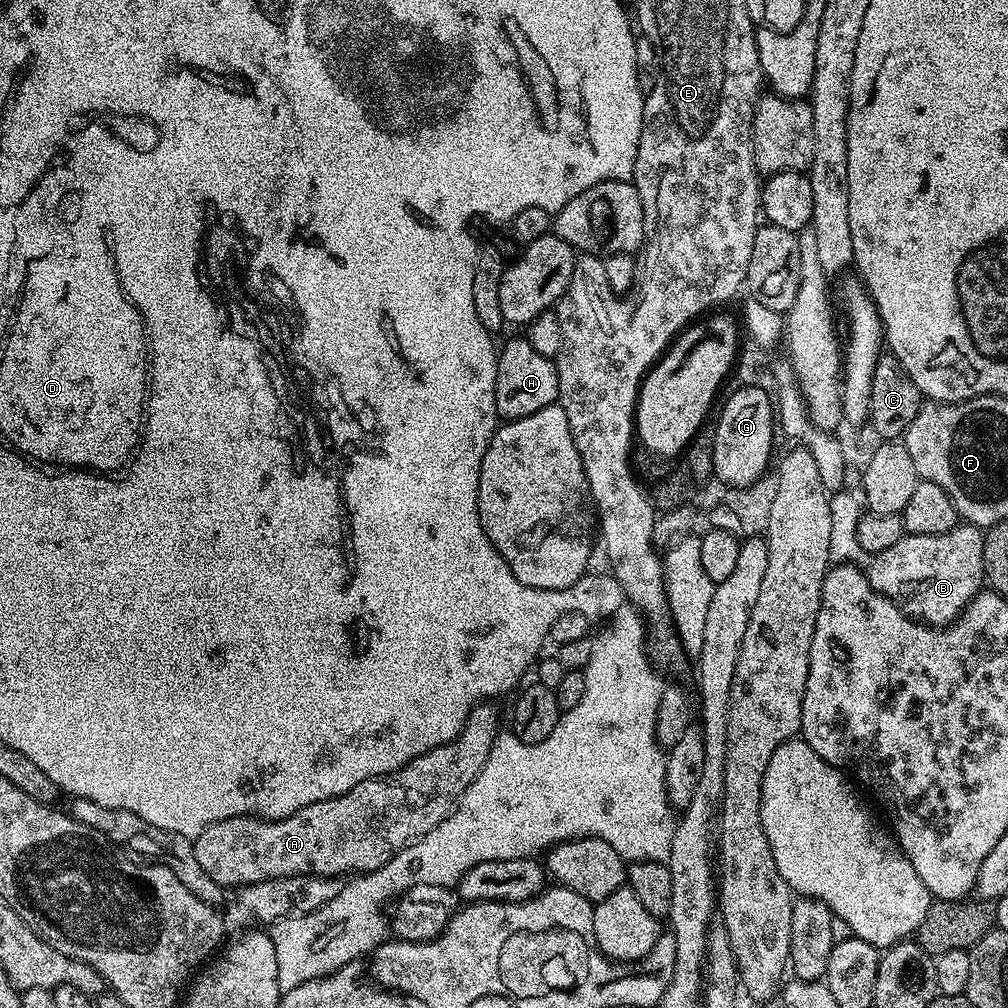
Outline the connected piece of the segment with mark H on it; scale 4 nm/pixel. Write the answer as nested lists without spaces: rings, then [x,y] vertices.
[[[527,338],[520,340],[508,340],[504,344],[504,349],[499,349],[496,356],[496,414],[497,417],[503,418],[505,421],[517,420],[518,418],[526,418],[530,414],[538,414],[538,410],[542,410],[546,406],[557,403],[560,398],[558,390],[558,374],[556,373],[556,365],[551,359],[542,354],[538,354],[538,350],[534,350],[534,346],[530,346]]]

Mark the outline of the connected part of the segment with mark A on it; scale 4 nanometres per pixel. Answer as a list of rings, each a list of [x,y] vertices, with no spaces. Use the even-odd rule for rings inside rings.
[[[492,702],[477,704],[475,710],[468,715],[466,726],[449,744],[443,744],[414,758],[388,776],[375,776],[366,782],[358,782],[358,786],[354,786],[354,790],[346,794],[314,802],[281,820],[261,820],[258,816],[231,816],[218,821],[217,824],[211,824],[194,840],[199,864],[208,868],[211,860],[220,860],[224,868],[256,868],[255,875],[260,878],[305,874],[344,878],[349,874],[373,872],[386,866],[390,858],[406,850],[406,846],[414,846],[418,838],[426,838],[426,834],[430,834],[430,830],[434,830],[438,822],[445,820],[455,809],[460,795],[468,789],[470,782],[478,778],[502,728],[500,712],[494,705]]]

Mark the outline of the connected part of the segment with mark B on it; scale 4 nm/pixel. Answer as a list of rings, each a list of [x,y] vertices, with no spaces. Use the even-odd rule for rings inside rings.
[[[960,522],[946,534],[918,534],[917,536],[905,534],[901,540],[894,542],[894,546],[875,553],[867,561],[866,575],[870,586],[874,586],[878,594],[890,598],[912,619],[933,626],[951,624],[964,611],[964,607],[985,587],[984,532],[975,524]]]

